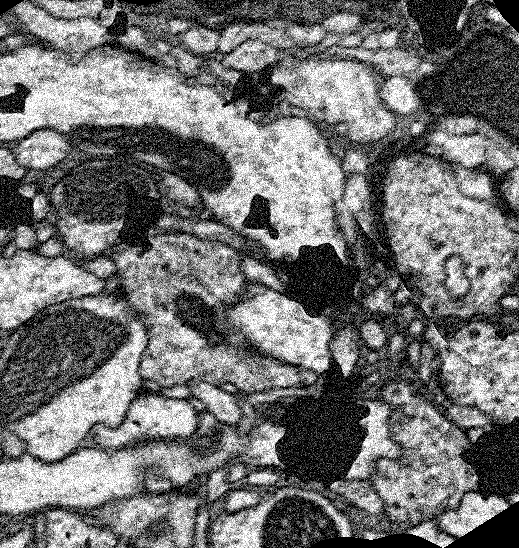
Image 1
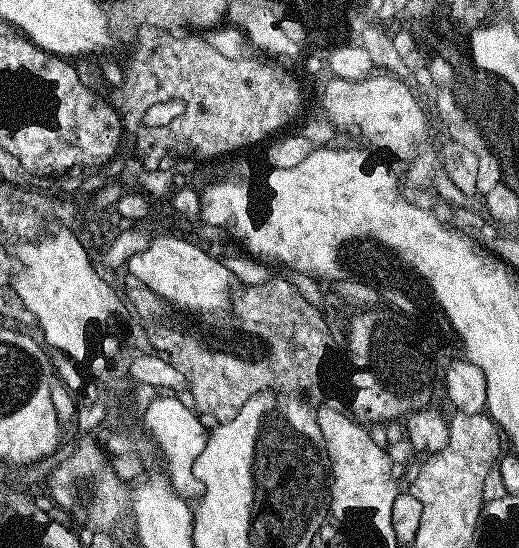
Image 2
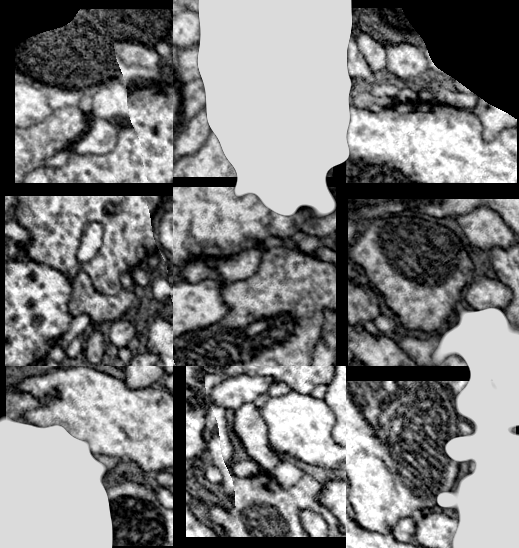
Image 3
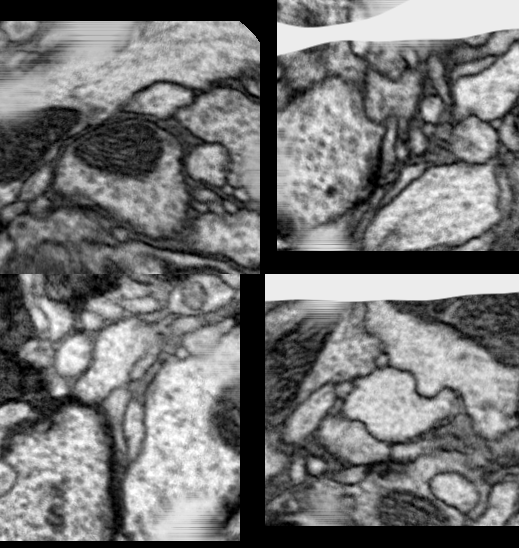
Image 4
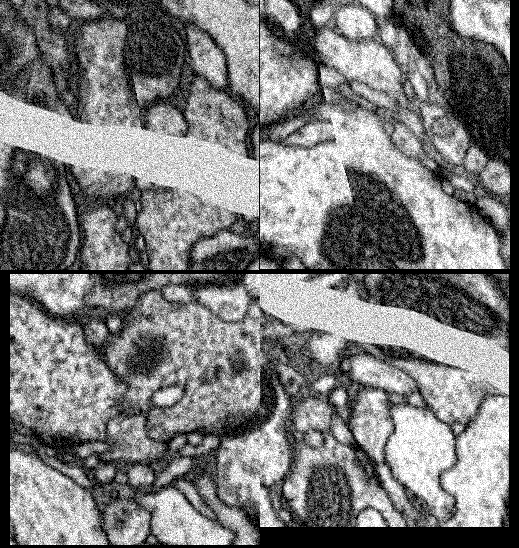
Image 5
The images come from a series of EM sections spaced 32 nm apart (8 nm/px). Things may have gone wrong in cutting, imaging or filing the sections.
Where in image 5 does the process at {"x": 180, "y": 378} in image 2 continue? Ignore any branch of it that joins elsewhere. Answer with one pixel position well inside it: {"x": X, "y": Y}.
{"x": 363, "y": 369}

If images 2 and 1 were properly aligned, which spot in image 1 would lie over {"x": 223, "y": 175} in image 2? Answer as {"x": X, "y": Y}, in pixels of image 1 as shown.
{"x": 352, "y": 242}

